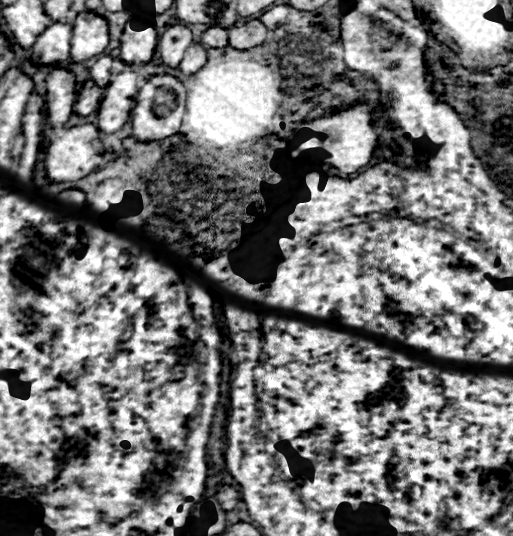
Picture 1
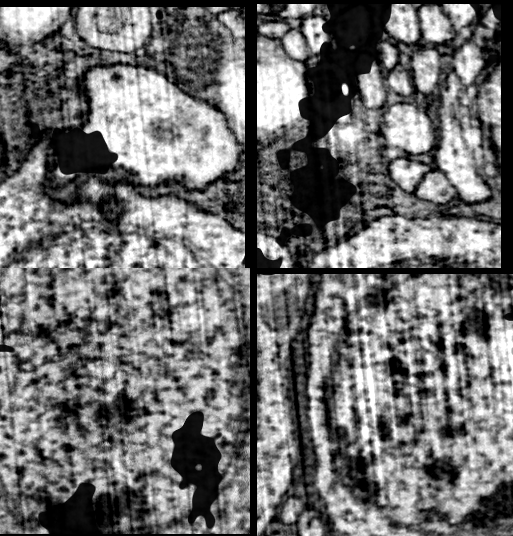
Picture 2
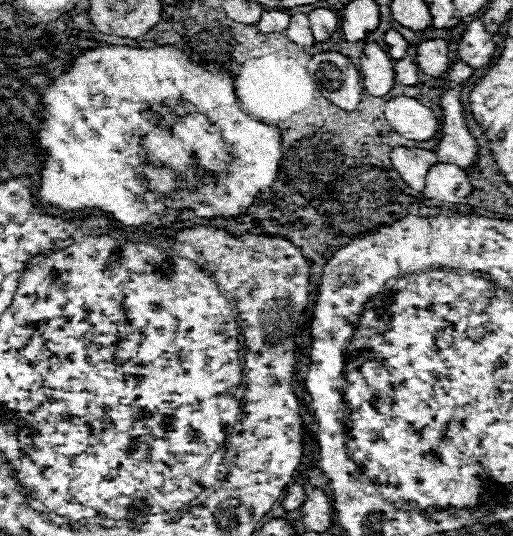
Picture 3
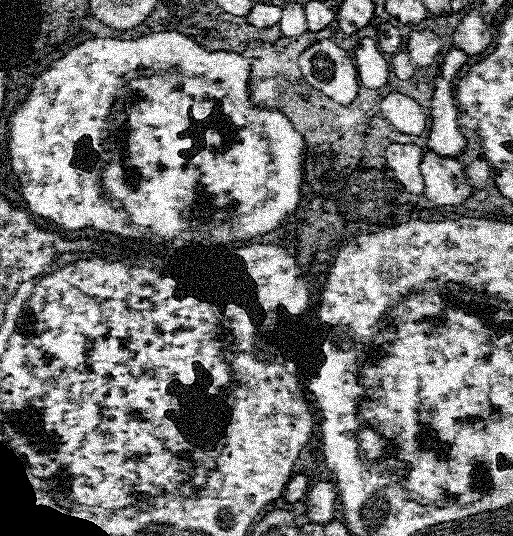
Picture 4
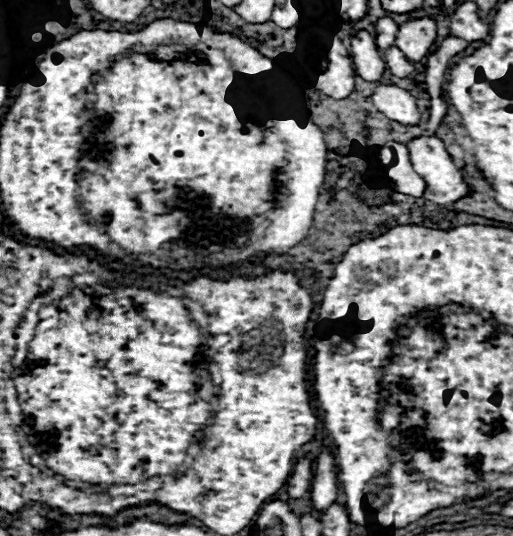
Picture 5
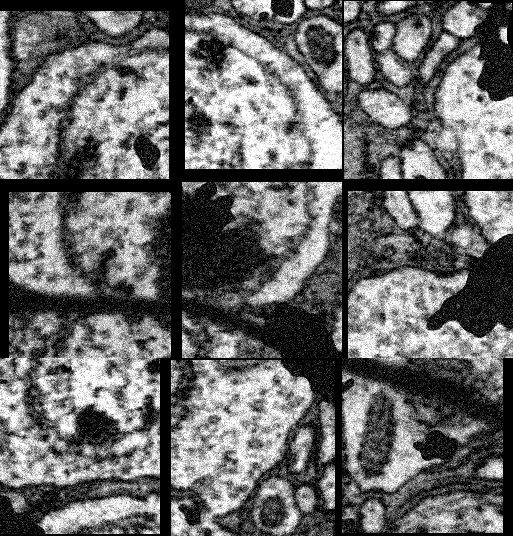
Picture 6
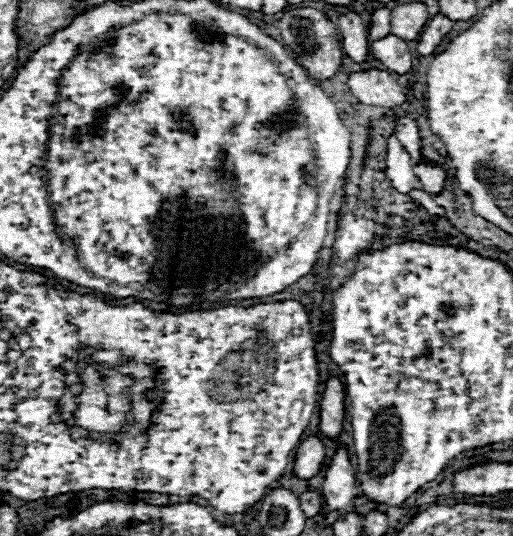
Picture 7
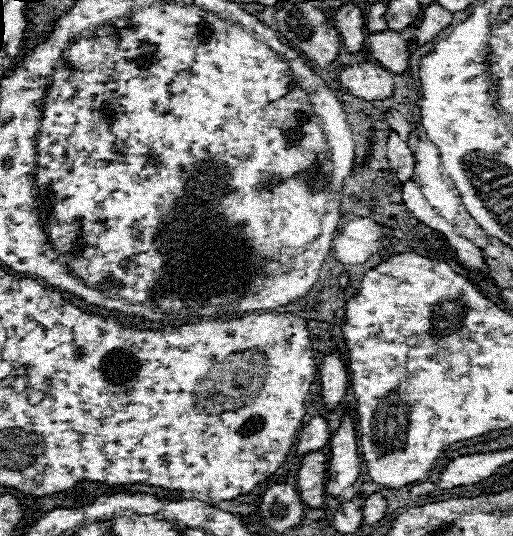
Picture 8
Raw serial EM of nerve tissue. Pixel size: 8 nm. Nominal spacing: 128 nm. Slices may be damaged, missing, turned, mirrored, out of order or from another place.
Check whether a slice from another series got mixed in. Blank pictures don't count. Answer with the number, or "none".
none

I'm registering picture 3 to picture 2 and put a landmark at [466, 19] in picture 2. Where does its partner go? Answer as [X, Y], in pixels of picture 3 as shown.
[479, 15]

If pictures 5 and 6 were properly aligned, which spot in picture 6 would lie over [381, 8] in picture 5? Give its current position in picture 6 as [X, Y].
[380, 17]

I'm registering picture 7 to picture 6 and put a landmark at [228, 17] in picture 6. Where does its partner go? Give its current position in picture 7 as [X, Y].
[218, 13]

